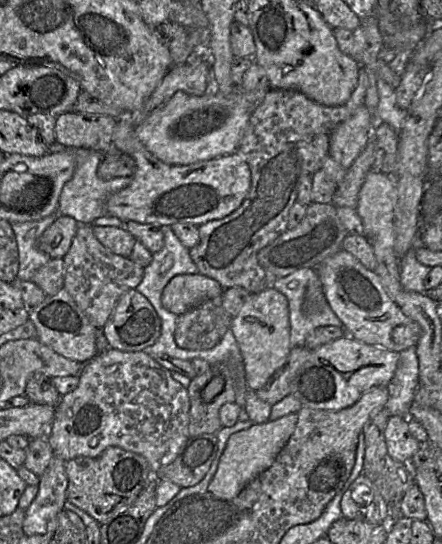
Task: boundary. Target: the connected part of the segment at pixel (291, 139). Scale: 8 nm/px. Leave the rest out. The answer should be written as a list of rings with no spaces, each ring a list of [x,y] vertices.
[[[360,66],[357,86],[349,100],[340,106],[322,105],[294,90],[271,89],[266,94],[263,101],[252,113],[236,152],[249,166],[251,173],[250,190],[241,206],[230,215],[198,226],[200,241],[189,250],[200,274],[218,281],[224,289],[241,287],[250,293],[259,293],[268,288],[273,288],[277,277],[260,266],[258,254],[264,247],[289,229],[289,212],[297,202],[302,179],[322,169],[328,155],[333,130],[351,117],[358,107],[363,105],[367,87],[367,75]]]

